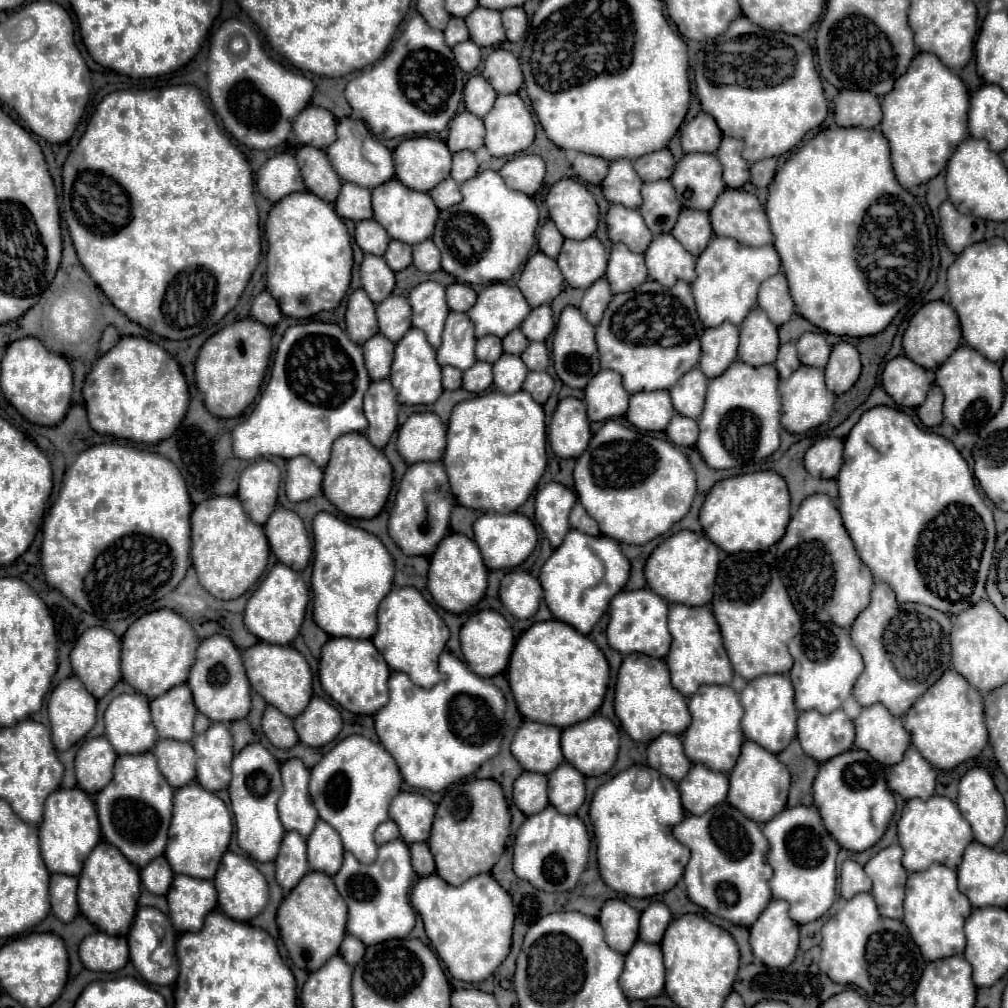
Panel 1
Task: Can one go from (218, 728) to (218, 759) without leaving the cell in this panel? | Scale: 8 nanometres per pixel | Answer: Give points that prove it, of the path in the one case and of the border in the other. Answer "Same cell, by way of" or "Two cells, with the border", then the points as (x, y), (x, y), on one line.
Same cell, by way of (218, 753)

